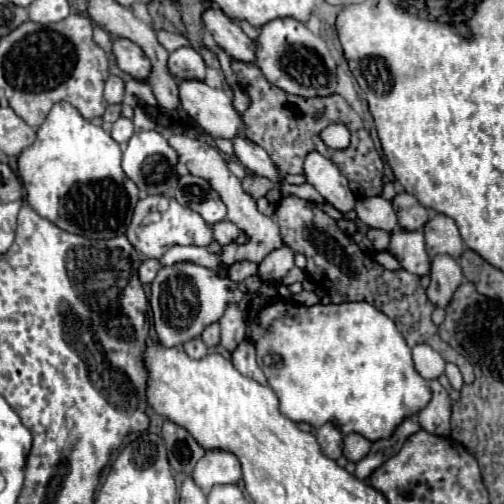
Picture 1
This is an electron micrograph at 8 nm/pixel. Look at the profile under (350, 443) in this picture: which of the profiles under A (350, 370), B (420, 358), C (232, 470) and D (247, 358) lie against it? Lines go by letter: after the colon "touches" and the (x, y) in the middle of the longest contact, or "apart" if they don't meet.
A: touches (360, 435)
B: apart
C: apart
D: apart

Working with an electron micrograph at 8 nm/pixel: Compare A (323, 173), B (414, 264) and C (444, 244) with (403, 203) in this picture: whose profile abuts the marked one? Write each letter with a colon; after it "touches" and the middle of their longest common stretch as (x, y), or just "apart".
A: apart
B: touches (409, 230)
C: touches (427, 221)

